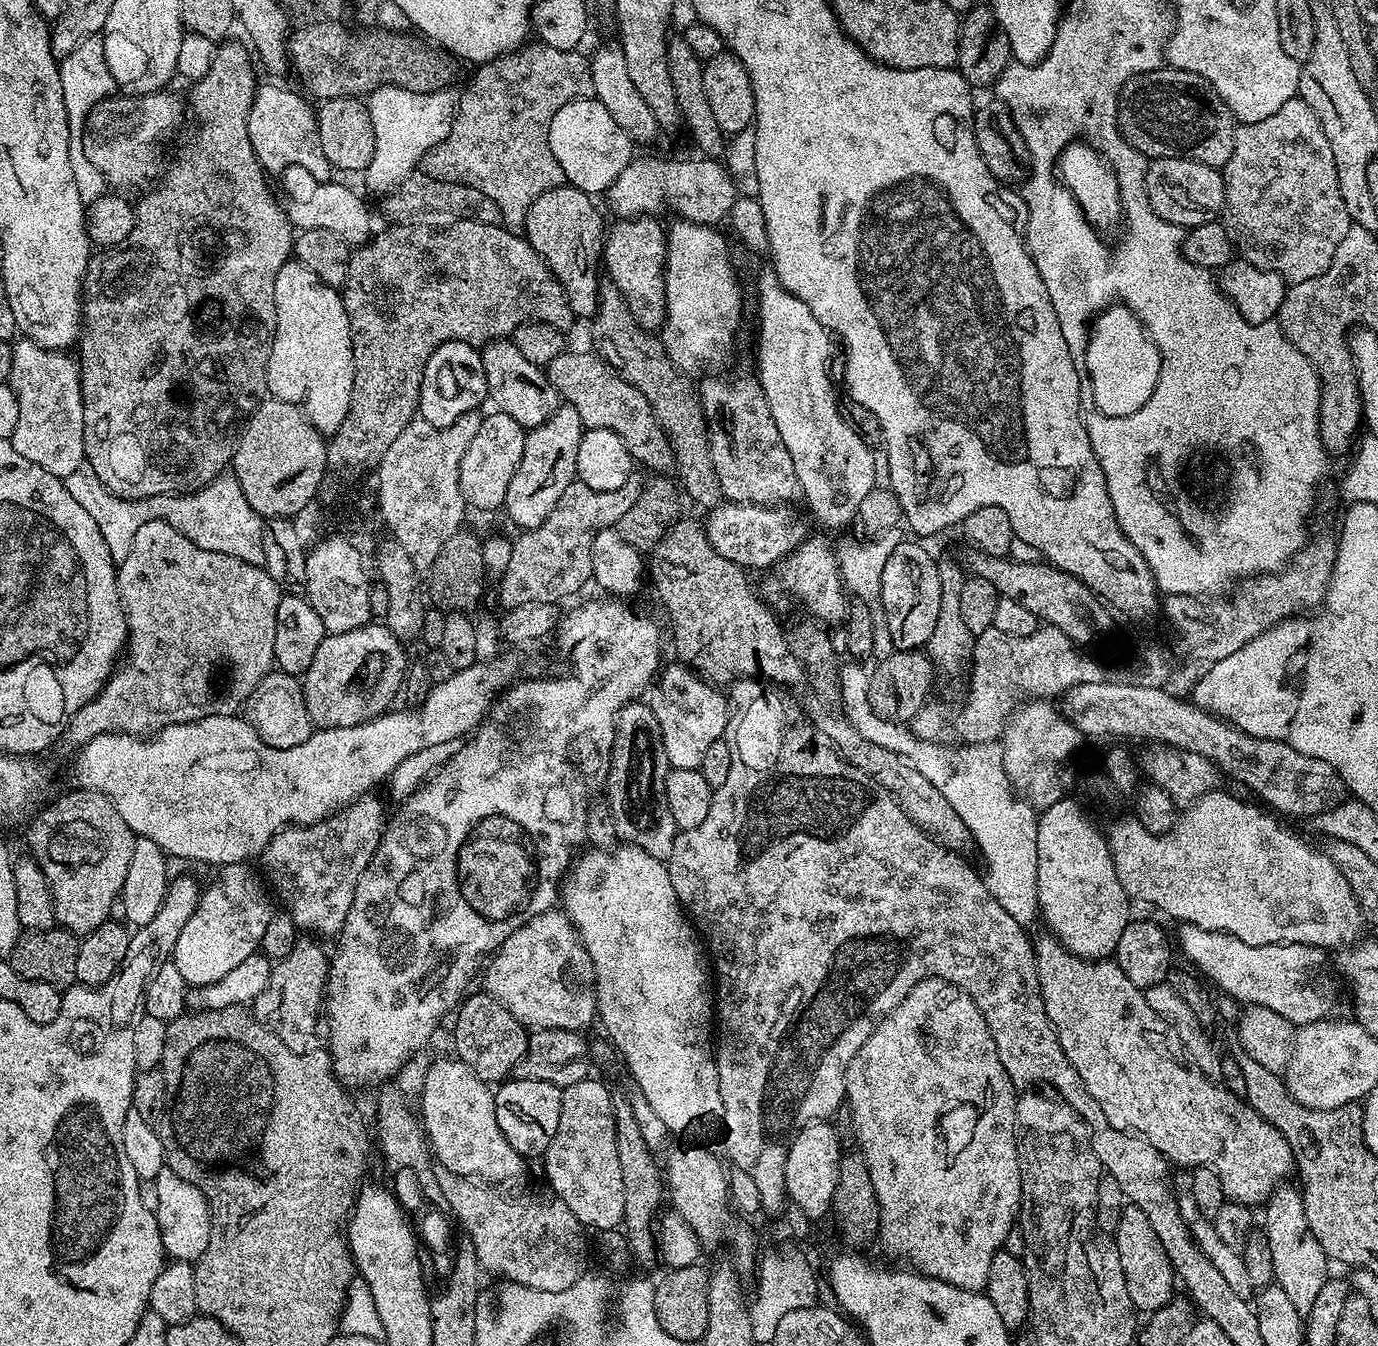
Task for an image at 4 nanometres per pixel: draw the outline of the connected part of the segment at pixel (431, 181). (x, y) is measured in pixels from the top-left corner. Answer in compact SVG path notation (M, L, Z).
M423 174L406 177L396 188L383 197L384 212L397 225L413 222L432 222L440 220L445 225L455 224L457 220L477 220L483 224L495 224L500 220L498 206L486 194L465 184L442 182Z

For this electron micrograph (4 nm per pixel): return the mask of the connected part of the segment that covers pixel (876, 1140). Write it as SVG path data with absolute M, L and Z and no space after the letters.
M923 980L894 1006L885 1020L862 1042L862 1050L854 1054L850 1066L844 1075L844 1099L850 1106L852 1115L852 1131L854 1144L860 1157L866 1162L870 1174L870 1182L874 1186L874 1194L878 1200L880 1211L880 1230L878 1244L884 1247L888 1256L897 1256L909 1269L922 1276L941 1280L955 1288L979 1292L986 1282L990 1262L996 1252L1003 1249L1012 1225L1018 1220L1020 1210L1020 1163L1016 1149L1016 1098L1018 1089L1013 1084L1002 1062L998 1058L998 1046L994 1046L994 1038L990 1038L990 1026L986 1026L986 1018L974 1006L974 1002L958 986L945 980Z

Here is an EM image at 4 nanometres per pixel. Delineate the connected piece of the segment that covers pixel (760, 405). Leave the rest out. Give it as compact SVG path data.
M736 376L733 380L704 380L698 384L700 406L708 424L708 445L714 474L728 502L792 502L801 495L790 450L774 426L766 394L759 379Z

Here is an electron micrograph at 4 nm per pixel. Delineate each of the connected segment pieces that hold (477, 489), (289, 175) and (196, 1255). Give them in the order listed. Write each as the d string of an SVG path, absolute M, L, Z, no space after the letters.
M492 410L489 416L481 419L478 434L474 434L466 454L462 454L462 466L458 470L458 482L469 509L499 509L503 505L506 486L510 486L510 478L514 478L514 470L518 470L518 462L522 462L525 435L526 429L505 412Z
M290 166L284 169L282 179L284 179L284 188L288 191L286 211L293 229L330 230L330 234L338 234L350 246L367 244L372 239L374 235L372 216L368 213L363 198L354 189L347 188L344 184L336 184L337 182L315 183L309 180L302 166Z
M166 1166L156 1175L154 1187L156 1187L154 1211L165 1253L176 1262L199 1260L206 1250L206 1242L210 1242L212 1229L212 1215L202 1190L198 1190L194 1184L186 1182Z

